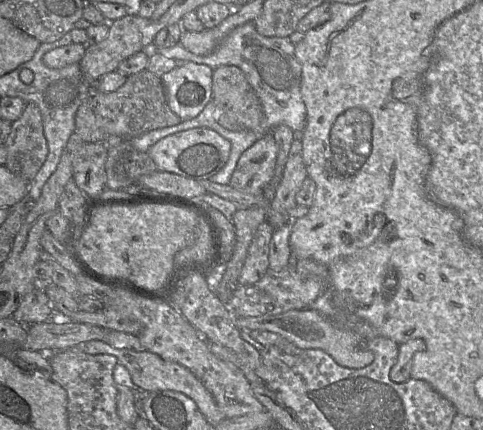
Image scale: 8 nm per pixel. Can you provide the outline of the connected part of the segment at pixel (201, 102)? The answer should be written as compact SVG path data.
M186 62L160 77L167 103L182 121L197 117L211 100L212 74L207 65Z

